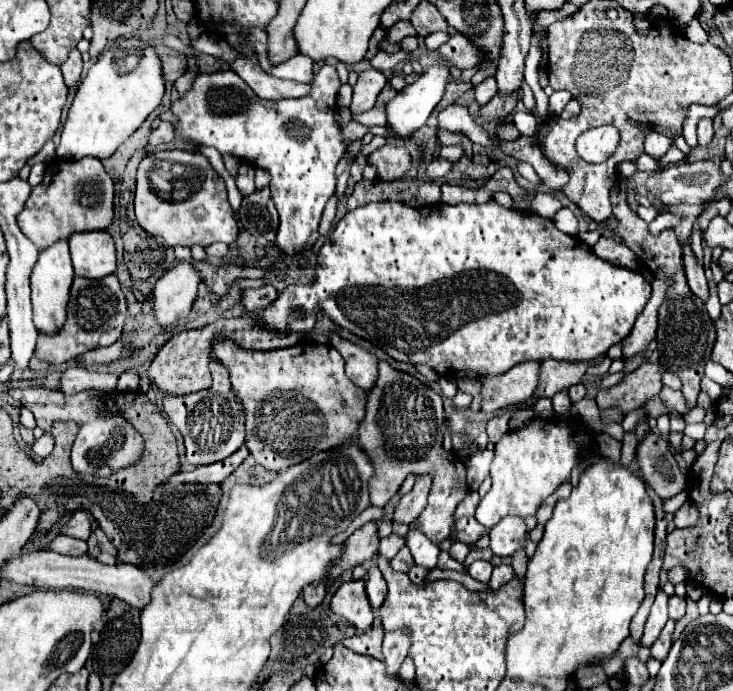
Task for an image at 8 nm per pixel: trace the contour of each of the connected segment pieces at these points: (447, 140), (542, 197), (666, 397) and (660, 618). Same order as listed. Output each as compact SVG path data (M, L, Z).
M437 128L437 140L439 140L441 144L463 144L465 154L469 158L473 156L473 143L461 134L453 134L453 132L447 132L447 130L443 130L443 128Z
M537 192L535 198L533 198L533 204L531 204L531 210L539 216L545 216L545 218L553 218L557 210L561 210L561 202L549 194L549 192Z
M663 388L661 392L659 392L659 398L661 398L661 402L669 408L669 410L677 410L679 414L685 414L689 408L685 406L685 398L683 398L683 394L679 392L679 390L671 390L671 388Z
M659 590L657 592L657 598L655 598L655 604L651 608L651 614L647 618L643 636L639 640L641 646L651 646L657 640L657 634L663 630L663 626L667 622L667 600L669 600L669 596Z

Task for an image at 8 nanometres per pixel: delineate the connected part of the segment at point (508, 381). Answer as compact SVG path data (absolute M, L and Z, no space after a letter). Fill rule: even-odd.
M525 362L503 374L481 378L481 412L491 414L493 410L529 400L537 388L537 370L539 362Z

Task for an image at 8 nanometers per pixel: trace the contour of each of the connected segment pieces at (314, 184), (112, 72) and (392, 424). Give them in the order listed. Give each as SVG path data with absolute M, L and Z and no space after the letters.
M323 66L311 82L311 94L297 100L277 100L265 102L259 100L251 88L241 80L239 74L233 70L215 72L215 74L201 74L191 90L177 100L171 110L177 114L179 124L175 128L177 136L187 138L199 146L213 146L221 154L233 154L239 158L247 158L255 162L257 168L263 168L271 176L269 186L275 206L279 210L279 230L277 230L277 246L285 250L289 256L295 256L305 240L317 232L323 208L331 194L335 192L335 166L345 154L345 142L341 134L341 126L335 120L335 102L341 82L333 66Z
M117 40L109 44L99 60L89 68L85 80L77 88L75 100L69 108L67 122L61 132L57 156L65 160L81 160L95 156L109 158L115 150L145 122L145 118L161 104L165 80L161 76L161 60L155 50L137 40Z
M379 362L379 380L367 394L365 420L357 432L361 450L375 466L373 482L369 482L371 505L383 508L389 498L397 494L399 486L409 474L423 474L425 470L433 470L433 490L429 494L429 504L421 514L421 530L433 544L449 538L455 522L455 508L469 492L465 472L457 472L457 458L453 452L445 452L441 448L445 434L443 420L443 400L437 392L421 384L417 378L393 370L387 362Z

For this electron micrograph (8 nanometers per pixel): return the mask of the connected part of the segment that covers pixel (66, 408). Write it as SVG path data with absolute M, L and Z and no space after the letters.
M25 386L25 388L13 388L11 398L17 400L21 406L29 408L37 420L37 426L41 426L45 432L51 430L55 420L75 420L81 424L79 434L71 448L71 464L77 472L107 476L123 466L129 466L133 462L139 462L141 450L143 450L143 438L137 434L137 430L121 416L99 416L99 408L103 406L101 392L85 390L81 394L75 394L73 398L65 398L65 394L57 390L49 390L45 386Z

